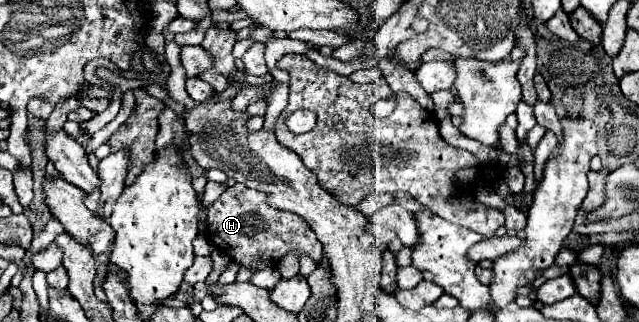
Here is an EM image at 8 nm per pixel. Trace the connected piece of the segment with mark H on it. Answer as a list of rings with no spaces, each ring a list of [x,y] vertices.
[[[242,183],[228,187],[208,209],[208,239],[236,263],[252,269],[264,269],[278,263],[288,251],[308,253],[314,261],[322,257],[322,243],[314,237],[310,225],[296,213],[274,209],[266,201],[266,193],[258,193]]]

